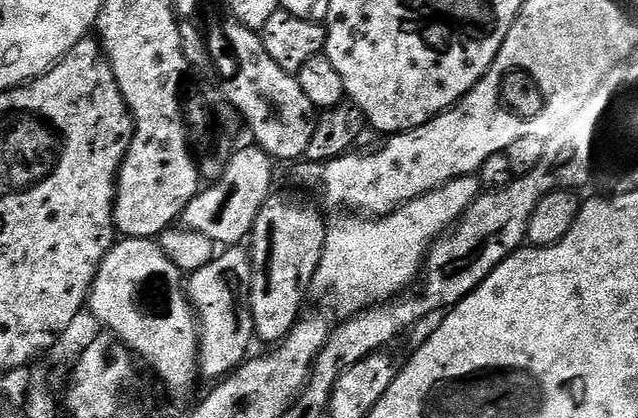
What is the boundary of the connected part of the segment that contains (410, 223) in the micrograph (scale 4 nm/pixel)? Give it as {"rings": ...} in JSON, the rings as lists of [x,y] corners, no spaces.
{"rings":[[[467,176],[454,178],[446,182],[438,190],[428,192],[408,205],[401,206],[393,214],[385,216],[342,216],[338,223],[331,225],[326,232],[324,252],[320,256],[320,268],[314,277],[314,286],[326,289],[330,302],[338,316],[349,316],[366,310],[369,306],[377,306],[401,294],[403,290],[415,285],[422,274],[422,264],[430,250],[430,243],[435,242],[441,234],[445,234],[459,218],[462,211],[474,203],[480,193],[480,182],[477,177]]]}

